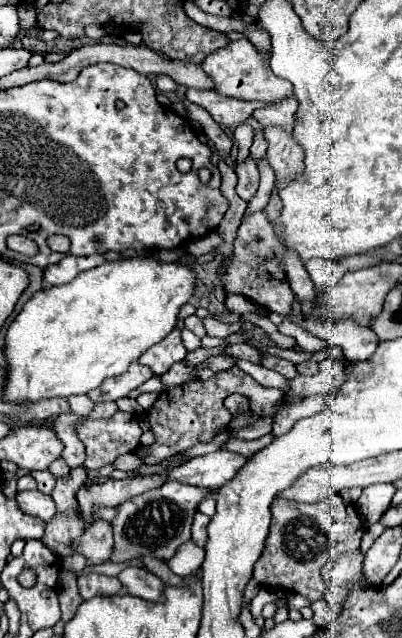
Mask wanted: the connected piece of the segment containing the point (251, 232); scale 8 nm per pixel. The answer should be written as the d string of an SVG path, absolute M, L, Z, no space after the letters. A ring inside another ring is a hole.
M267 210L245 214L245 218L239 226L237 238L233 242L233 254L227 258L223 272L219 272L219 280L225 288L225 292L229 292L229 294L245 296L269 312L289 314L295 294L289 288L283 260L285 260L285 248L277 240L277 236L267 220Z

